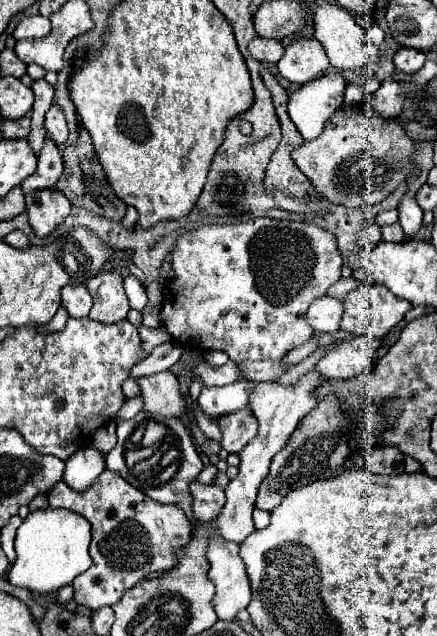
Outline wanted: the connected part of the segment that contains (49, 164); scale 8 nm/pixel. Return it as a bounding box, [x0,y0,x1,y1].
[21,140,63,194]

